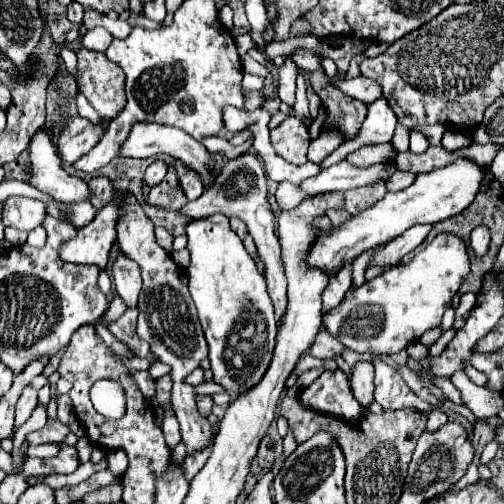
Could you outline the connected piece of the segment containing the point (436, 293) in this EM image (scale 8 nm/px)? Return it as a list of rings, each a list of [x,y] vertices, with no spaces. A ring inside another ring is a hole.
[[[440,235],[424,251],[420,251],[408,265],[398,265],[394,267],[394,271],[378,275],[376,279],[364,283],[356,291],[348,291],[348,295],[338,307],[322,315],[322,323],[332,337],[336,337],[342,345],[346,345],[352,351],[358,351],[358,353],[368,351],[376,355],[398,353],[406,349],[412,341],[418,341],[426,329],[440,325],[444,311],[450,307],[452,297],[458,293],[458,287],[462,279],[468,275],[468,271],[470,271],[470,261],[468,261],[466,245],[454,235]]]

